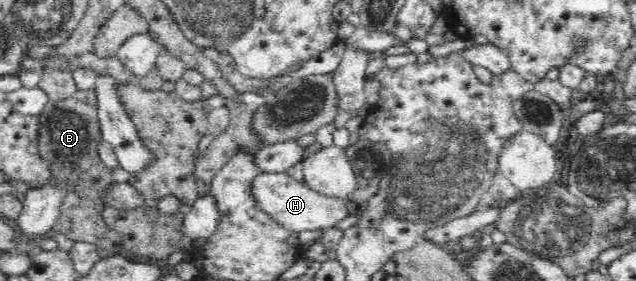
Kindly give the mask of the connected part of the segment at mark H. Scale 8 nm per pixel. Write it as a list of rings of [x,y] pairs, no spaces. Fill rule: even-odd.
[[[286,172],[258,173],[253,181],[253,198],[271,218],[294,232],[331,229],[349,215],[348,198],[322,194],[304,182],[293,179]]]

